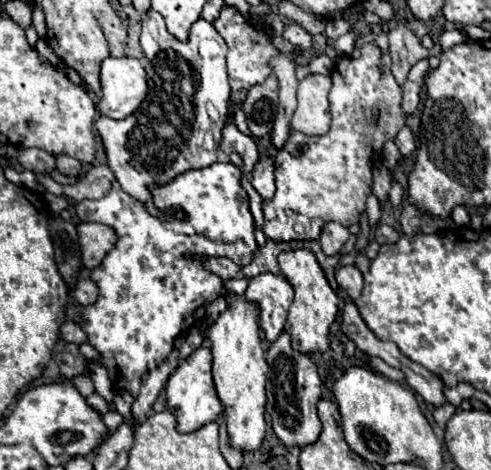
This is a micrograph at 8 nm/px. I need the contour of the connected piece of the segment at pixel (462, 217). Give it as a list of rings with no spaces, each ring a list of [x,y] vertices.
[[[464,206],[455,207],[451,215],[456,228],[469,227],[470,215]]]

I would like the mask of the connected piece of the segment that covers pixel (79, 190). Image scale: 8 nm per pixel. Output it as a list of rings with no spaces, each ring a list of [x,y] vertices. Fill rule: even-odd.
[[[95,164],[95,166],[87,168],[81,174],[81,178],[71,186],[59,184],[51,176],[43,176],[43,174],[39,176],[39,182],[45,186],[47,192],[51,192],[55,196],[69,196],[75,202],[81,202],[85,198],[103,198],[111,190],[111,184],[115,182],[115,176],[107,166]]]

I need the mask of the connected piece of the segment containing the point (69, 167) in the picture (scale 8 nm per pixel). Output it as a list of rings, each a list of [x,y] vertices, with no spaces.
[[[56,156],[56,166],[62,174],[72,177],[77,177],[82,171],[81,163],[69,156]]]

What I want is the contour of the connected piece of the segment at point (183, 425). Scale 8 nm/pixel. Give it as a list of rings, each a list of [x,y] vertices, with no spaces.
[[[199,346],[187,360],[183,360],[177,366],[177,370],[167,380],[167,386],[165,386],[167,410],[177,416],[177,424],[181,432],[193,432],[203,424],[213,422],[223,412],[223,404],[217,396],[213,376],[211,376],[211,360],[213,360],[211,350]]]

